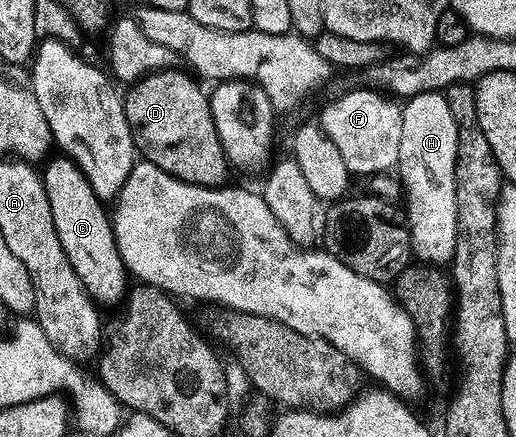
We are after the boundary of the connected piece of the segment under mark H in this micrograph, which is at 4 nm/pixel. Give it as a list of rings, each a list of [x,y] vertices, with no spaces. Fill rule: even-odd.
[[[430,92],[407,100],[403,108],[402,153],[398,168],[403,190],[408,195],[406,218],[412,230],[412,253],[421,264],[443,268],[456,258],[456,242],[460,236],[458,221],[458,189],[456,188],[456,166],[458,165],[458,125],[454,113],[450,113],[448,96]]]

